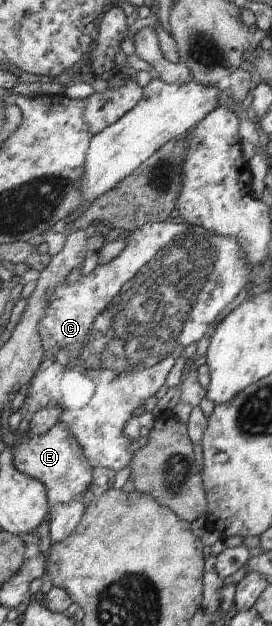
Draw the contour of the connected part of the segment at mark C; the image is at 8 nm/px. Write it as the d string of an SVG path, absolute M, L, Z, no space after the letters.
M185 220L182 223L174 223L166 221L164 223L145 224L142 228L135 230L128 238L128 244L112 262L106 265L98 265L85 277L68 284L66 281L62 283L54 291L53 301L49 306L47 315L41 320L39 325L40 334L43 340L45 357L42 366L38 368L36 374L28 387L28 394L21 408L22 416L28 414L28 420L46 405L58 405L62 407L61 421L67 424L67 427L78 438L82 448L85 450L86 456L89 458L93 467L111 468L118 472L121 468L130 465L135 452L140 448L141 442L135 438L128 438L124 434L125 424L136 414L138 408L142 408L146 404L148 398L152 398L154 394L158 394L158 390L166 384L166 378L176 362L176 358L184 352L184 348L192 342L198 342L206 334L206 330L210 328L212 322L216 322L216 318L224 312L224 308L230 306L234 296L238 294L238 290L242 290L246 282L246 264L244 264L244 253L239 242L230 235L221 235L214 231L208 230L206 227L190 224Z

